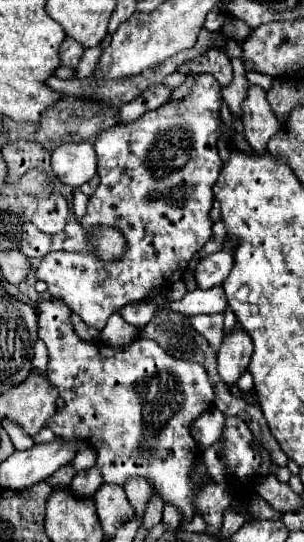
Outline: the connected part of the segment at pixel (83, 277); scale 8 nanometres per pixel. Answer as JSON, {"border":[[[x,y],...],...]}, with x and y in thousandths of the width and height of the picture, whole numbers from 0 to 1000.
{"border":[[[661,135],[655,149],[635,157],[628,172],[576,190],[543,190],[510,205],[484,205],[451,223],[424,231],[372,231],[313,260],[319,279],[319,319],[326,341],[313,356],[293,363],[286,389],[273,397],[273,419],[293,426],[319,415],[372,415],[418,441],[418,467],[405,482],[339,485],[306,470],[181,463],[135,478],[115,496],[115,511],[148,518],[161,541],[181,552],[207,552],[234,574],[266,581],[280,600],[339,607],[359,581],[385,570],[411,566],[438,555],[470,555],[497,544],[510,530],[556,530],[582,515],[595,515],[615,496],[628,474],[688,445],[701,434],[688,408],[688,378],[701,378],[694,345],[707,341],[734,297],[714,282],[714,256],[727,253],[720,238],[720,194],[727,194],[727,161],[720,153]]]}

